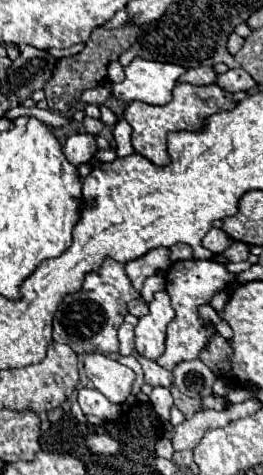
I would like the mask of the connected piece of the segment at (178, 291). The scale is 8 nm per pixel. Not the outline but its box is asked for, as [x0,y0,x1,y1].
[156,260,236,370]

